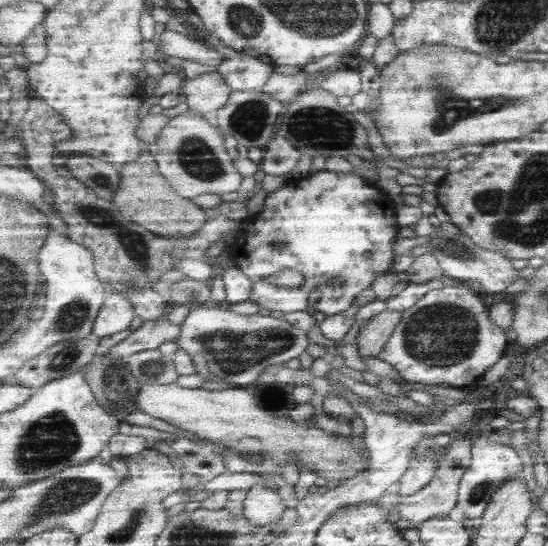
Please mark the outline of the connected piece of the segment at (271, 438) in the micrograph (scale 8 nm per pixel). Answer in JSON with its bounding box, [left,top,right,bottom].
[136,383,371,483]

